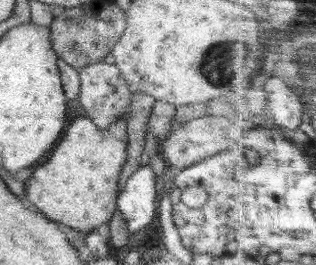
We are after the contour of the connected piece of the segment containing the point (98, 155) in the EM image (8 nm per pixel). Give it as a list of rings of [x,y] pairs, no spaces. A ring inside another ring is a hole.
[[[81,116],[74,120],[65,136],[53,149],[51,157],[43,165],[33,166],[31,176],[26,179],[25,193],[27,202],[33,204],[37,210],[52,222],[68,225],[79,233],[94,231],[102,223],[108,223],[117,210],[115,203],[119,194],[119,174],[126,162],[128,150],[128,133],[125,119],[114,121],[107,129],[97,127],[88,117]]]

